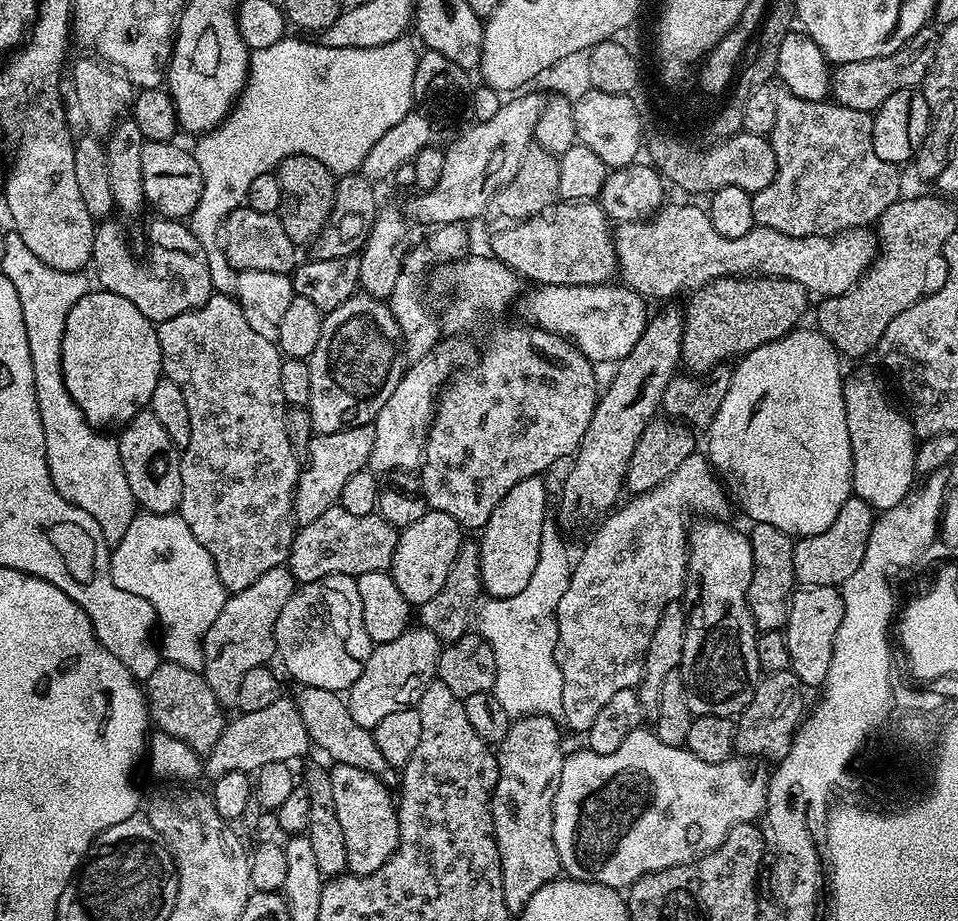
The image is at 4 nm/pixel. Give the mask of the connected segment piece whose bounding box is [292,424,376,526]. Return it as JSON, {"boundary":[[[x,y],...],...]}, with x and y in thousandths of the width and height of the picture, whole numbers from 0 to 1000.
{"boundary":[[[388,460],[353,467],[349,471],[327,472],[305,539],[305,562],[310,570],[328,567],[328,562],[336,562],[340,554],[352,550],[357,527],[365,520],[365,515],[381,511],[391,479]]]}

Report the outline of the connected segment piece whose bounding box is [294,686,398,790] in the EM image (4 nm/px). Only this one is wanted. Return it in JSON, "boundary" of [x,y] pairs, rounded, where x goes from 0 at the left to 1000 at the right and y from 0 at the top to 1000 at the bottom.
{"boundary":[[[316,745],[308,748],[307,759],[309,770],[322,794],[322,802],[330,808],[347,824],[348,831],[360,830],[374,832],[374,836],[382,836],[382,840],[390,840],[405,857],[409,858],[415,851],[415,838],[399,823],[399,814],[395,814],[395,806],[390,806],[388,792],[374,788],[365,776],[363,761],[356,752],[341,751],[335,747],[319,747]]]}

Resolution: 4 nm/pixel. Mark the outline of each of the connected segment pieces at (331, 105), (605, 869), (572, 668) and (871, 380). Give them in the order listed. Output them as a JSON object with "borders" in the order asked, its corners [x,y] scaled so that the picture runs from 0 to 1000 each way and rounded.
{"borders":[[[[297,41],[290,45],[286,50],[269,52],[262,58],[259,66],[259,87],[256,88],[254,99],[251,100],[242,121],[239,122],[238,126],[235,127],[234,131],[227,139],[212,144],[206,151],[209,153],[206,154],[205,161],[203,160],[207,185],[211,185],[213,205],[211,206],[211,215],[207,215],[207,224],[203,224],[200,229],[198,246],[200,253],[207,258],[207,263],[215,270],[215,280],[219,289],[219,306],[222,314],[229,320],[243,320],[248,311],[248,296],[245,291],[240,289],[240,284],[236,280],[233,268],[231,268],[231,256],[234,238],[244,227],[252,225],[258,218],[261,198],[265,198],[265,193],[269,193],[269,189],[278,189],[285,186],[299,172],[311,168],[323,169],[332,176],[336,176],[336,180],[340,180],[340,185],[344,185],[347,190],[352,193],[364,191],[367,187],[375,187],[378,180],[378,172],[382,172],[382,167],[386,167],[386,162],[390,160],[390,154],[395,154],[395,150],[399,150],[399,145],[403,145],[403,141],[407,141],[407,137],[412,137],[414,132],[420,132],[420,128],[424,128],[424,124],[431,121],[432,110],[430,107],[430,99],[432,98],[432,76],[434,75],[435,64],[435,53],[430,53],[430,48],[426,45],[426,41],[403,46],[403,50],[390,50],[389,52],[341,52],[341,50],[333,46],[320,48],[317,43]]],[[[672,788],[663,790],[653,801],[653,806],[649,806],[649,810],[645,810],[645,814],[641,814],[641,819],[620,819],[613,814],[606,814],[606,817],[594,815],[590,820],[587,845],[582,849],[582,862],[576,872],[576,909],[578,910],[578,919],[582,919],[585,940],[592,954],[611,955],[612,958],[627,960],[634,964],[654,966],[660,963],[662,957],[674,949],[731,933],[738,925],[743,925],[749,919],[754,919],[754,914],[762,906],[762,901],[767,895],[784,895],[796,887],[802,876],[799,844],[796,841],[794,844],[788,843],[777,831],[780,828],[776,824],[765,823],[748,830],[733,827],[733,823],[729,823],[723,817],[718,815],[717,811],[695,810],[695,806],[691,806],[685,800],[684,794],[676,792],[675,795],[674,790]]],[[[735,493],[715,497],[699,519],[677,534],[661,537],[659,542],[657,547],[648,546],[625,566],[621,574],[623,578],[611,593],[605,609],[597,612],[597,626],[580,663],[582,697],[578,714],[582,719],[582,727],[587,727],[587,782],[605,797],[613,797],[616,788],[620,788],[620,780],[624,780],[628,767],[637,762],[640,754],[645,754],[645,749],[664,747],[672,737],[672,716],[678,693],[683,693],[687,671],[691,671],[691,662],[695,662],[697,656],[707,655],[710,646],[713,648],[716,643],[722,552],[735,556],[731,558],[739,562],[756,562],[762,548],[751,516]]],[[[894,400],[881,408],[881,435],[883,436],[883,463],[887,467],[887,484],[889,485],[889,533],[896,541],[903,543],[915,557],[937,549],[948,540],[957,524],[958,518],[954,497],[958,474],[952,468],[952,458],[943,446],[931,440],[923,417],[914,404],[906,400]]]]}

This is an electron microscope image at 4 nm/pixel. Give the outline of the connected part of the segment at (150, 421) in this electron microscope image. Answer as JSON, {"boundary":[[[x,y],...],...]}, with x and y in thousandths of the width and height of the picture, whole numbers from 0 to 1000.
{"boundary":[[[158,445],[146,447],[139,456],[133,457],[129,467],[129,470],[124,470],[121,483],[123,493],[127,497],[127,510],[132,510],[132,523],[136,523],[136,536],[140,536],[143,548],[151,556],[160,556],[166,560],[183,557],[188,550],[190,541],[189,492],[177,476],[177,471],[173,471],[173,467],[169,467],[169,458],[165,458],[165,454],[161,454]]]}

